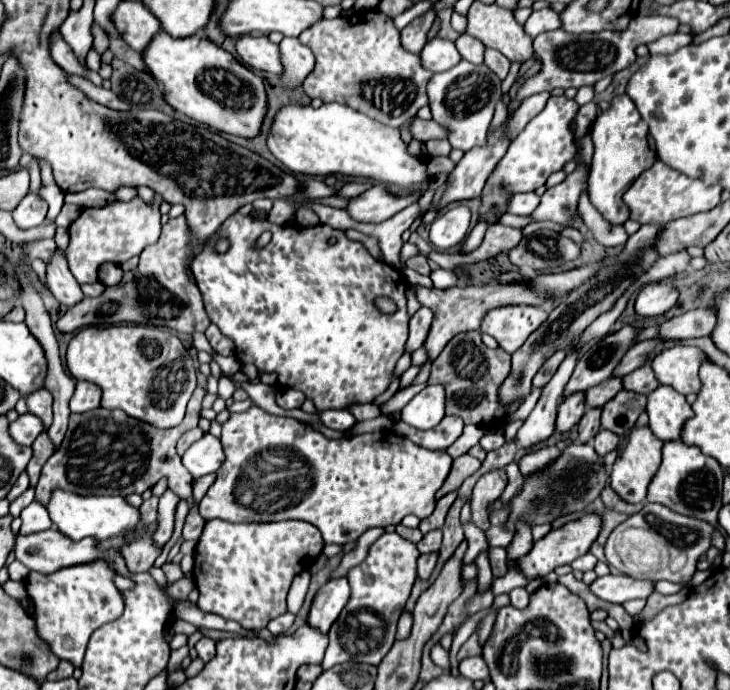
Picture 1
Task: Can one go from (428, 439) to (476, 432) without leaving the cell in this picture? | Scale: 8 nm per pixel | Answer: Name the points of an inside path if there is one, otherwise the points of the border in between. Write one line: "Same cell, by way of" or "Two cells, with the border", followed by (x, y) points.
Two cells, with the border (446, 450), (450, 445), (453, 445), (462, 436), (465, 424)

